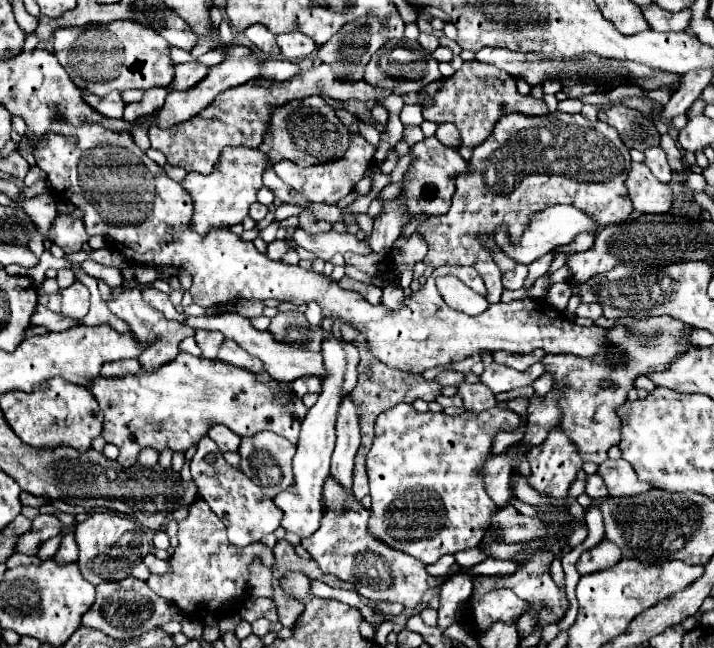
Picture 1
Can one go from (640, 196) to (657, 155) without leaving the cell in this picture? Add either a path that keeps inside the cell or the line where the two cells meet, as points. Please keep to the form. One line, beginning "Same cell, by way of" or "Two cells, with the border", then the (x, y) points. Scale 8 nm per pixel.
Two cells, with the border (644, 162), (645, 164), (647, 164), (647, 166), (649, 166), (651, 172), (662, 183), (669, 185)

